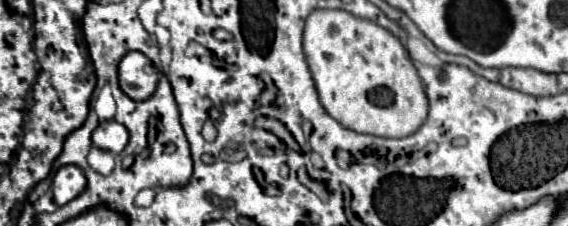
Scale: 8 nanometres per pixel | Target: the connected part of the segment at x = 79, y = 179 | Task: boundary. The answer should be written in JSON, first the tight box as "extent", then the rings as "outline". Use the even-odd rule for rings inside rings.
{"extent":[51,165,87,205],"outline":[[[63,165],[53,177],[51,185],[55,205],[65,205],[67,201],[75,199],[75,195],[81,195],[85,187],[87,187],[85,173],[77,165]]]}

